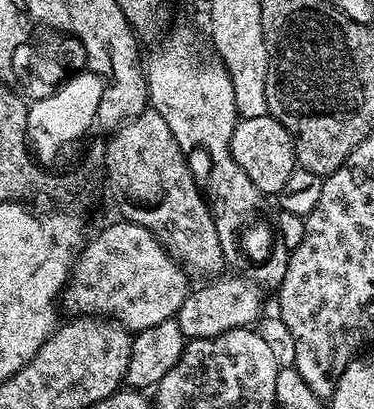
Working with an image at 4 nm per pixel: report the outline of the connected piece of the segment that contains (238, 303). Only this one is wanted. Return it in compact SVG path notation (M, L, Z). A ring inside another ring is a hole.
M219 274L217 277L203 282L206 284L199 291L198 288L191 290L184 305L180 305L176 318L187 340L216 337L220 333L237 327L250 327L257 321L258 314L262 311L263 288L249 277L241 279L238 275L226 274Z

